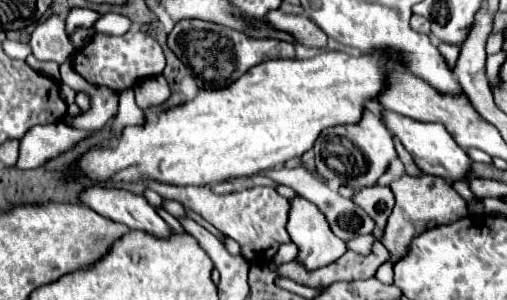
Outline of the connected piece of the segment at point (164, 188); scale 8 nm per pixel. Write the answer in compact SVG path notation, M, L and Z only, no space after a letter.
M147 181L147 185L162 198L181 203L199 214L221 233L237 241L241 247L241 253L249 255L251 263L265 263L265 255L267 255L267 261L271 261L271 257L277 253L279 245L291 241L285 231L289 199L279 195L275 191L275 187L251 187L251 189L241 189L241 191L233 191L227 195L215 195L215 193L211 193L209 185L185 187L156 181Z

